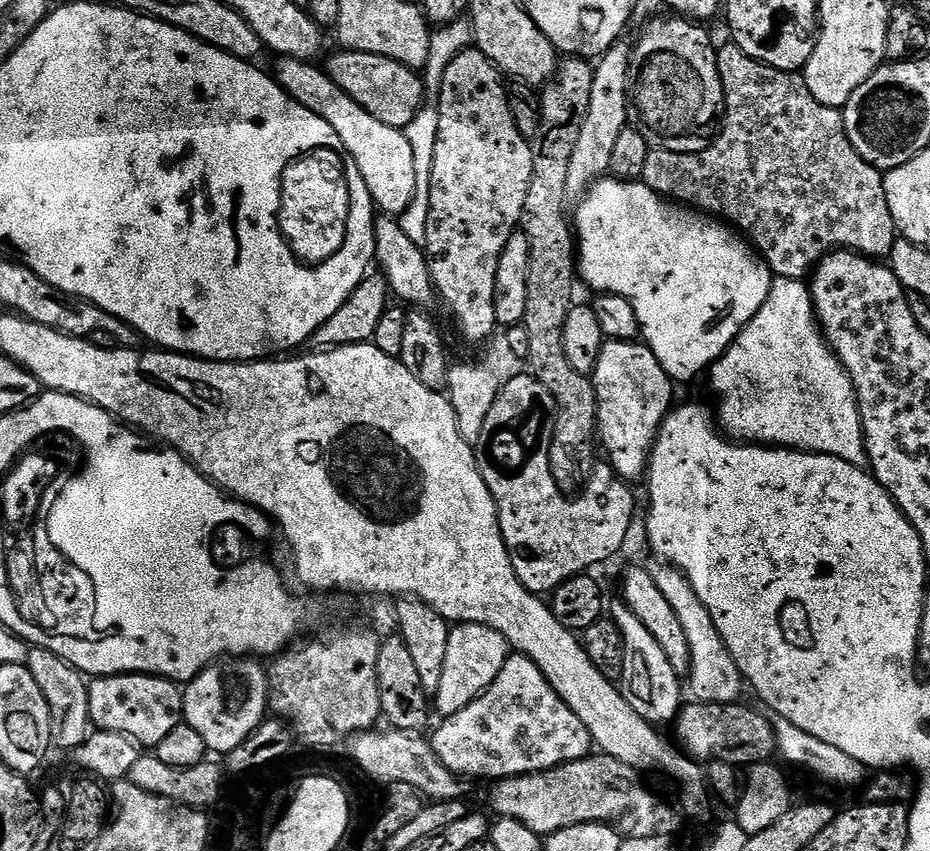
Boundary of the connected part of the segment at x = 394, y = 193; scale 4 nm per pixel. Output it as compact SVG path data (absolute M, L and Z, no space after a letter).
M289 56L275 61L274 79L293 100L306 110L318 114L318 118L326 118L338 138L342 138L342 146L354 158L354 166L362 174L362 182L366 182L366 190L372 195L372 203L381 213L393 218L399 217L411 204L415 192L414 155L405 133L394 126L386 126L386 122L378 122L374 114L366 114L348 92L343 92L330 79L323 67L315 68L315 63L307 60L295 60Z

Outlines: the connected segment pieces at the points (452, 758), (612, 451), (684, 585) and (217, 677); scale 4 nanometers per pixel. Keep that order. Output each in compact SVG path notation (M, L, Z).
M519 654L509 655L498 678L494 678L492 685L481 692L466 710L458 710L458 714L445 716L439 721L436 733L430 736L430 743L434 754L450 770L452 775L461 778L477 776L478 779L488 779L488 782L505 779L509 776L526 776L530 772L545 772L575 760L583 760L593 751L594 745L582 718L558 698L558 694L546 682L542 670L530 658Z
M608 340L602 346L602 354L598 354L598 362L590 379L596 387L596 430L603 455L604 452L608 455L607 463L625 482L633 482L639 476L641 479L647 473L652 446L660 434L660 425L673 407L672 377L666 374L666 370L660 365L658 358L654 358L647 344L630 340Z
M656 562L656 565L651 565L650 571L658 590L662 590L662 594L665 596L666 602L670 602L670 607L673 608L674 614L678 614L678 622L682 622L682 630L686 630L686 642L690 642L690 662L692 664L688 667L686 684L687 687L688 684L692 687L691 699L701 704L737 703L741 699L740 695L743 694L744 688L746 692L746 681L744 675L740 673L740 667L734 662L726 642L722 642L722 638L710 618L710 610L706 610L702 598L698 598L698 594L692 589L692 584L688 577L679 568L674 568L667 562Z
M224 658L208 665L183 689L183 723L189 724L202 738L209 753L233 752L260 727L269 711L265 665L256 658Z

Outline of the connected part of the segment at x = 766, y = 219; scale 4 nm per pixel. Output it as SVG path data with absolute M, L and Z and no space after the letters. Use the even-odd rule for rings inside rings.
M725 42L724 45L719 45L716 61L718 62L718 70L720 71L720 77L722 78L722 86L724 87L724 102L726 105L726 115L724 117L723 125L716 137L712 141L712 145L705 150L705 152L693 152L691 154L687 152L671 152L665 148L653 147L649 151L648 157L646 158L646 170L642 177L643 183L647 184L648 187L653 188L658 195L665 197L673 202L679 202L689 208L695 208L705 214L711 214L717 218L723 217L729 225L735 226L747 239L750 241L753 248L764 257L766 263L768 263L768 269L772 272L773 277L776 278L790 278L791 280L804 280L805 278L811 277L815 267L824 259L825 256L830 252L837 250L847 250L850 252L859 252L860 255L869 258L888 258L892 255L892 247L894 242L898 239L898 233L896 231L896 223L894 218L890 214L890 202L886 202L886 186L884 185L885 173L873 166L873 164L867 164L860 155L854 150L854 146L848 140L848 136L844 133L844 113L839 108L831 108L826 106L822 102L818 102L818 98L814 98L814 94L810 94L810 86L806 86L803 75L800 72L779 72L777 68L771 68L768 64L758 62L754 58L750 58L745 54L743 50L737 45L731 42Z

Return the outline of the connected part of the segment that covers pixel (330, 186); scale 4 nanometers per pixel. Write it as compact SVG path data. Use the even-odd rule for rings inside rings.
M312 144L312 148L304 148L304 152L296 152L296 156L284 160L284 168L276 176L276 216L272 220L276 220L276 236L288 248L288 256L292 256L296 268L315 268L320 262L332 264L340 256L340 148Z

